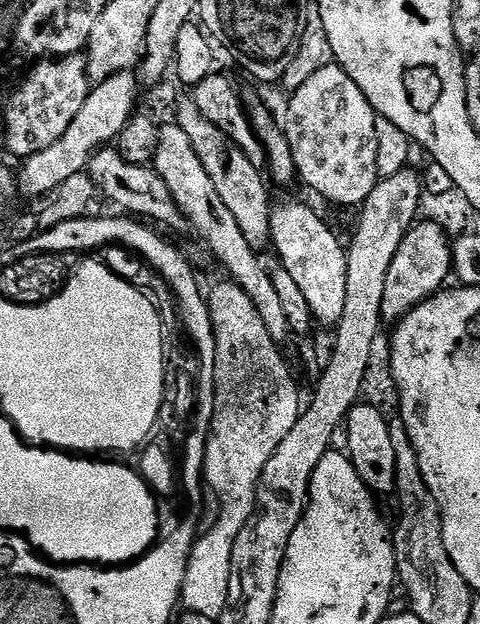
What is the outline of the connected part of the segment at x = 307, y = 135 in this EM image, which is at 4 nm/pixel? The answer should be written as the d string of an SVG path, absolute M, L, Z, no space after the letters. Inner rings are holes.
M341 65L317 69L301 89L290 92L287 103L287 120L281 126L287 134L289 149L293 149L293 161L298 178L307 187L312 187L323 199L340 203L343 207L358 208L373 193L381 176L377 173L377 125L376 113L370 101L361 93L359 86L345 73Z

